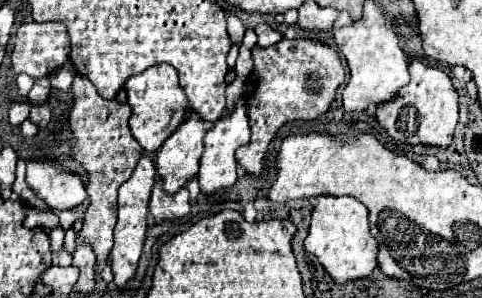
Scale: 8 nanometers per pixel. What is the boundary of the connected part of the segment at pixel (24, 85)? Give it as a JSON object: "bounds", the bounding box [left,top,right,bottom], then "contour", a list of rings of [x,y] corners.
{"bounds":[16,73,34,99],"contour":[[[21,73],[18,75],[16,79],[16,85],[17,85],[17,95],[20,99],[23,99],[27,96],[29,91],[31,90],[33,84],[34,84],[34,79],[25,74]]]}

